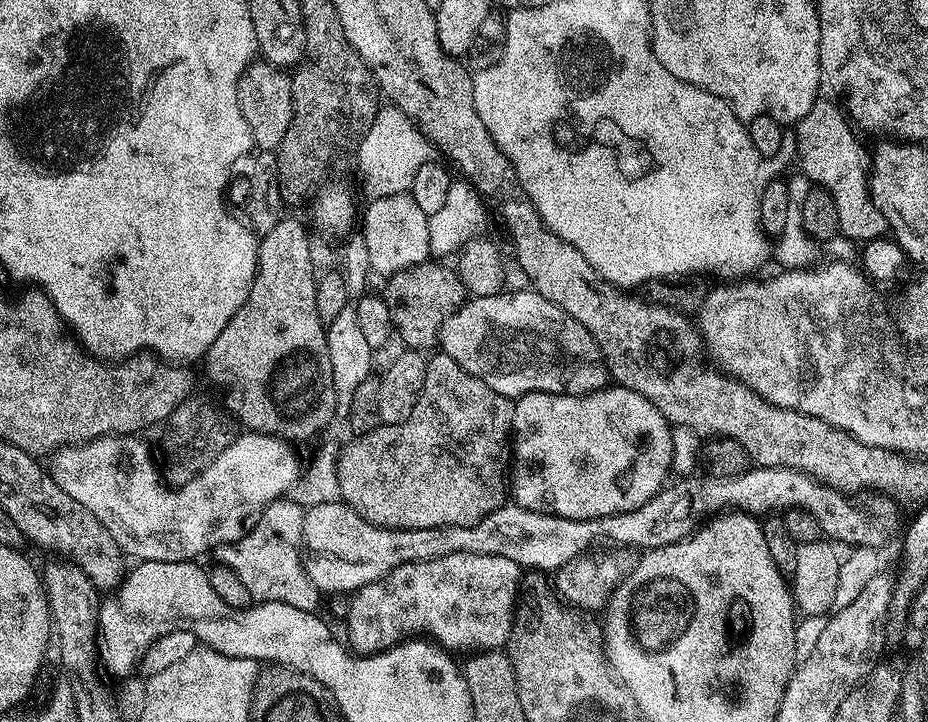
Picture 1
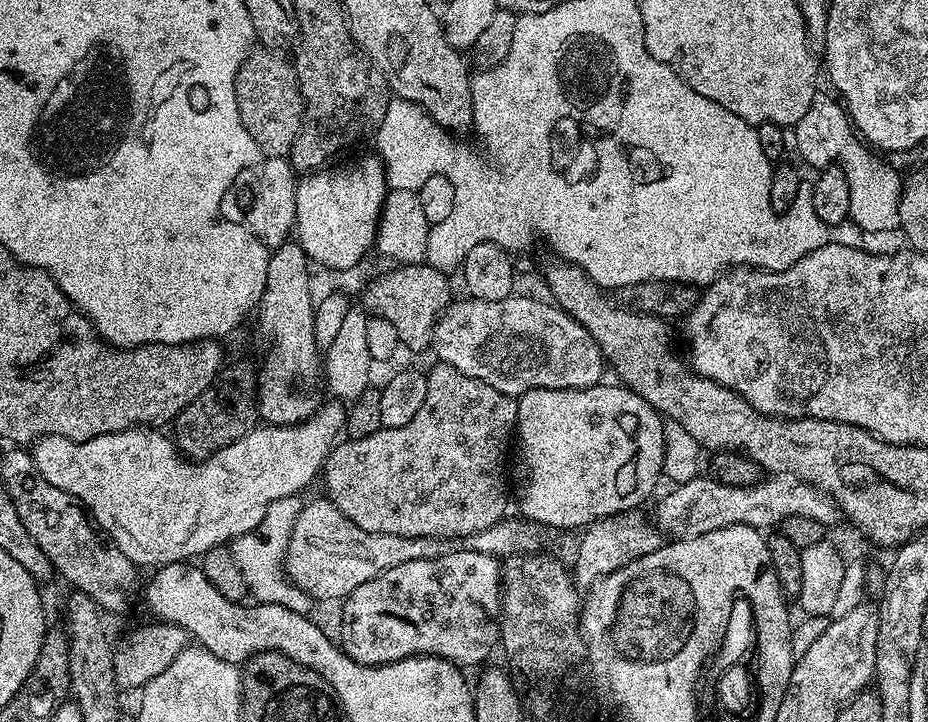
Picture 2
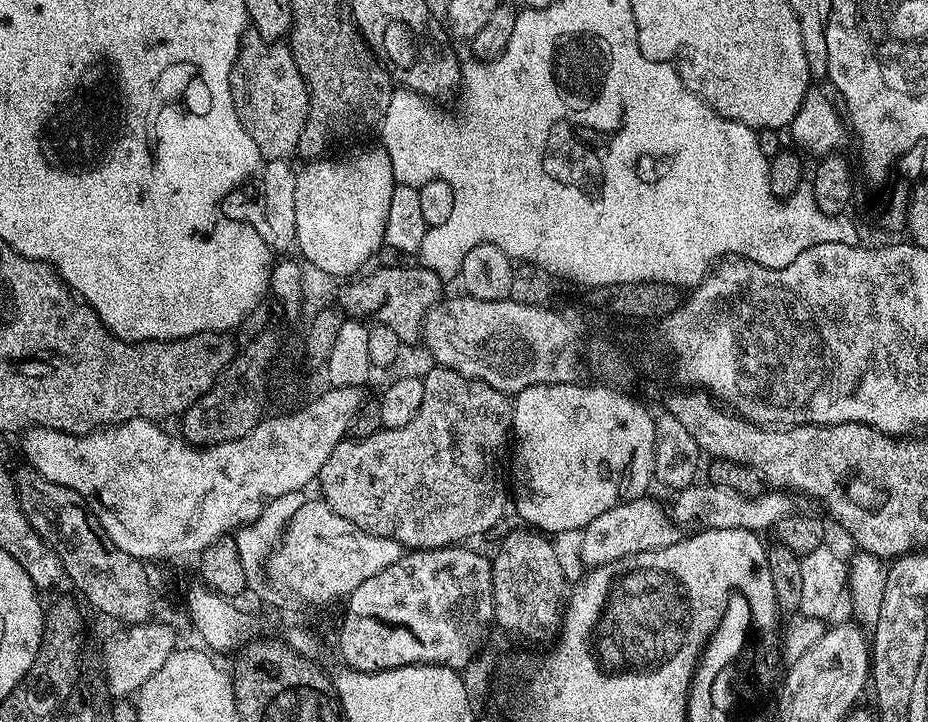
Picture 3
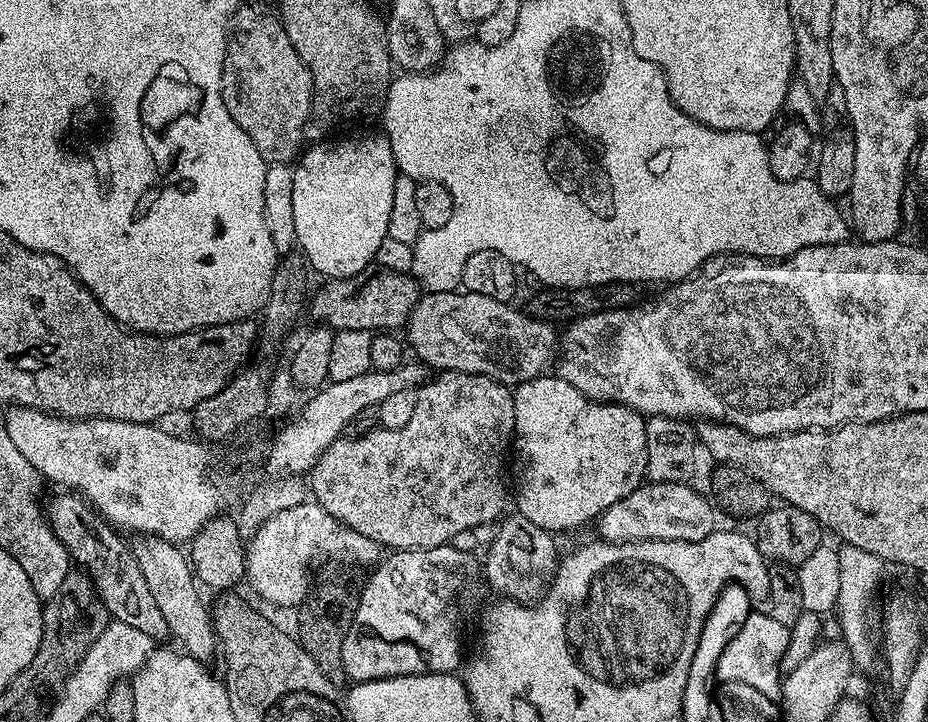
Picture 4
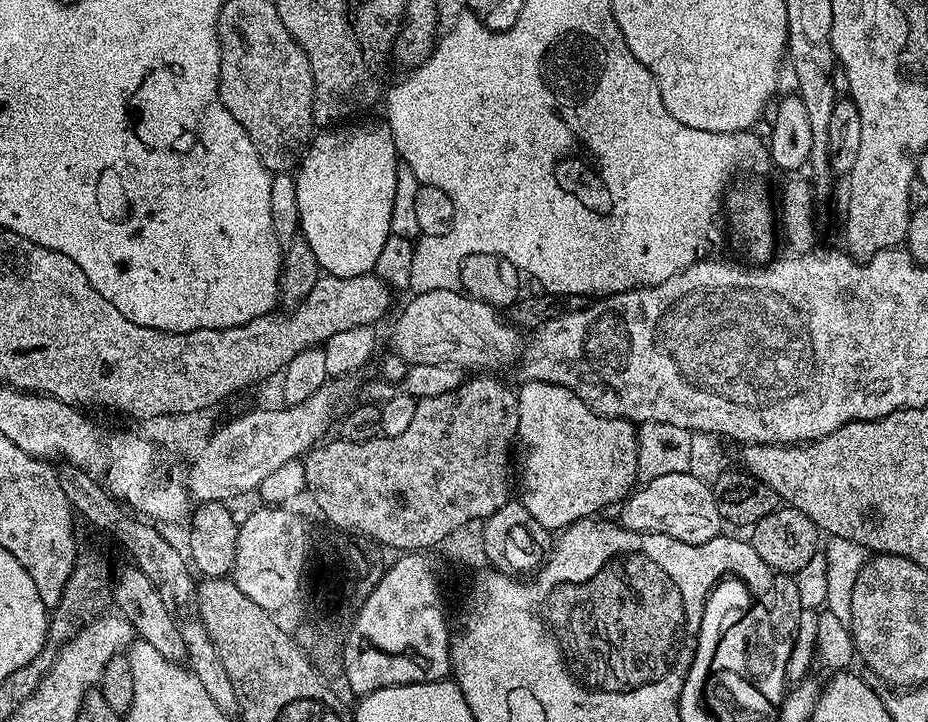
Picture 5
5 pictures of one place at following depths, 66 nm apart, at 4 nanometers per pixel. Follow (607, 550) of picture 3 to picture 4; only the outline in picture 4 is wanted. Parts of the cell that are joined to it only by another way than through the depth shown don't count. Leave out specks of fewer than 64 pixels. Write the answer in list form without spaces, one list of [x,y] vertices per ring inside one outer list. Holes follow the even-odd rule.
[[[688,482],[641,484],[602,513],[598,521],[599,539],[610,544],[633,544],[643,540],[698,542],[706,538],[717,531],[717,509],[709,497],[708,501],[698,489],[690,485]]]

